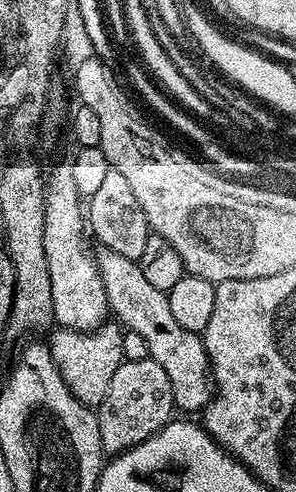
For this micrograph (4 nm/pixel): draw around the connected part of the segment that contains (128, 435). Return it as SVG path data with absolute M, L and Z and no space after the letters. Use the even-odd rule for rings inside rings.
M151 357L121 362L119 368L115 368L115 376L111 376L107 396L103 396L95 413L99 420L101 449L106 455L116 456L162 430L174 417L171 380L167 380L167 372Z

